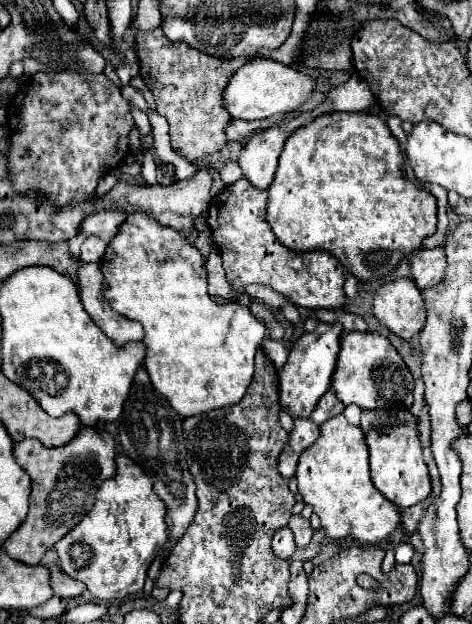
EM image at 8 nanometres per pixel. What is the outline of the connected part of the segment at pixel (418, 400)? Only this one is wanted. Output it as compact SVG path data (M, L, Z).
M422 379L415 380L415 388L414 388L414 403L410 409L412 414L417 417L420 414L420 411L424 407L424 390L425 385Z

